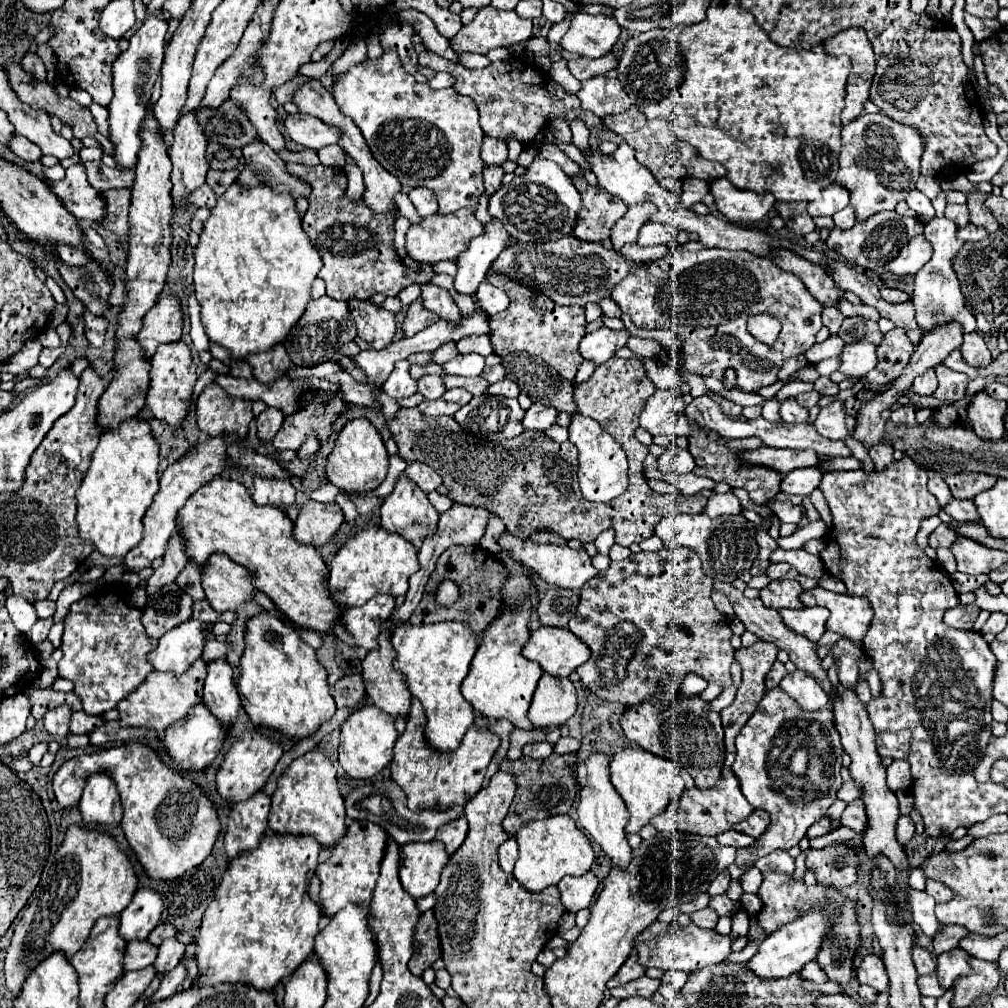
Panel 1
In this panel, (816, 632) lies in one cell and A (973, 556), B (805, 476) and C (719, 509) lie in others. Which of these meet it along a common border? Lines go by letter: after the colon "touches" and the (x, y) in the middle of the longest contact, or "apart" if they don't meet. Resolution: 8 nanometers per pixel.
A: apart
B: apart
C: apart

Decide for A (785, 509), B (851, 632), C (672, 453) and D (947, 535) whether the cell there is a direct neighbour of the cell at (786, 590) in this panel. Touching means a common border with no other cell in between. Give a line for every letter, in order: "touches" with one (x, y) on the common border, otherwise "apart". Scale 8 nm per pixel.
A: apart
B: touches (800, 600)
C: apart
D: apart

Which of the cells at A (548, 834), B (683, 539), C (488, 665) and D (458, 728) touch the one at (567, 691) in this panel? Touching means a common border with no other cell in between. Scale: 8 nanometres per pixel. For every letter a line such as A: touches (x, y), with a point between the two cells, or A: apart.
A: apart
B: apart
C: touches (531, 701)
D: apart

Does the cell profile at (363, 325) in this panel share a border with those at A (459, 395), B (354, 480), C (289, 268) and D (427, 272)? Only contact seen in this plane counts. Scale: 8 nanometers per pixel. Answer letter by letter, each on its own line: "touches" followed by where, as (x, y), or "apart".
A: apart
B: apart
C: apart
D: touches (358, 298)

